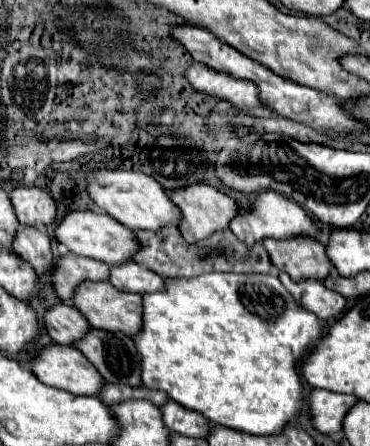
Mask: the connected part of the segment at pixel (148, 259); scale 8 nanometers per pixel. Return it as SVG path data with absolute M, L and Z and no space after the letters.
M167 224L157 232L147 230L135 230L135 236L139 240L139 250L133 256L133 262L151 268L159 276L199 276L207 272L235 272L235 274L267 274L271 270L271 260L267 256L267 250L263 244L241 244L241 240L235 238L235 234L227 228L221 232L215 232L213 236L199 240L199 242L185 242L185 238L179 234L177 226Z

